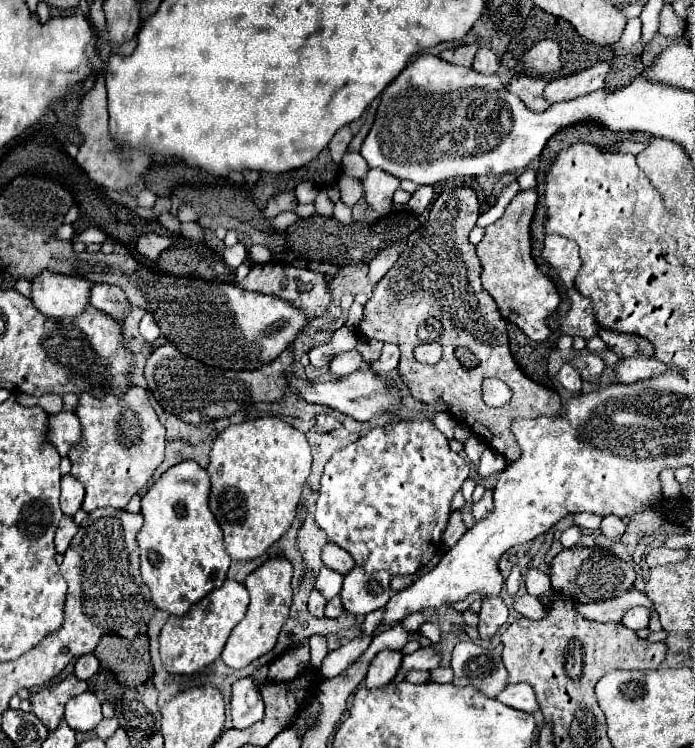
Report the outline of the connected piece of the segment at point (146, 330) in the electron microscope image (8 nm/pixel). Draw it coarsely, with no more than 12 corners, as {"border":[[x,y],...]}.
{"border":[[147,312],[139,322],[139,332],[147,344],[159,338],[159,326]]}

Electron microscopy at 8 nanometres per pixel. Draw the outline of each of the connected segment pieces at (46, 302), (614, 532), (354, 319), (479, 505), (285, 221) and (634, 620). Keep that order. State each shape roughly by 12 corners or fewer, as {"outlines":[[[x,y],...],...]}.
{"outlines":[[[43,270],[31,302],[49,318],[77,316],[91,282]],[[603,516],[599,530],[607,538],[627,532],[627,524],[619,516]],[[354,302],[344,326],[356,330],[363,317],[363,306]],[[489,490],[473,504],[473,516],[479,520],[491,512],[493,498]],[[295,212],[283,214],[269,220],[271,232],[283,232],[299,216]],[[631,608],[621,624],[643,630],[649,624],[647,608]]]}

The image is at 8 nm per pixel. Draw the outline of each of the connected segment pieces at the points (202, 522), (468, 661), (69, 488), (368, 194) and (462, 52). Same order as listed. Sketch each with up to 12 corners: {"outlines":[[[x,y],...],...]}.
{"outlines":[[[197,462],[143,496],[141,576],[183,616],[231,556]],[[473,642],[455,646],[453,684],[493,698],[507,686],[501,658]],[[73,476],[61,480],[61,510],[73,516],[85,488]],[[379,168],[363,180],[367,204],[385,216],[399,180]],[[477,44],[443,50],[439,56],[451,64],[471,66]]]}

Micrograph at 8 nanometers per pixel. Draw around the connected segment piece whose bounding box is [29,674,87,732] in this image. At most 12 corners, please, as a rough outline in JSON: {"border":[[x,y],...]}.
{"border":[[71,674],[35,692],[29,700],[37,718],[53,732],[67,700],[83,694],[87,682]]}

